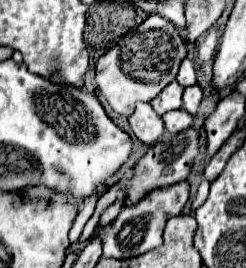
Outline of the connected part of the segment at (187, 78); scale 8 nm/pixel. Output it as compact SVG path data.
M184 58L182 64L180 64L180 72L178 72L178 84L180 86L194 86L196 84L196 68L194 68L194 62Z

